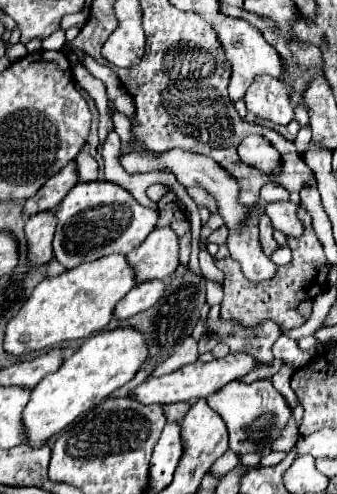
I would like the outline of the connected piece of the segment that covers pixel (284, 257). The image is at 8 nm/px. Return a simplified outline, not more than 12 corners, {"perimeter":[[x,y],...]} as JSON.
{"perimeter":[[280,246],[271,256],[276,265],[285,265],[292,258],[288,246]]}

